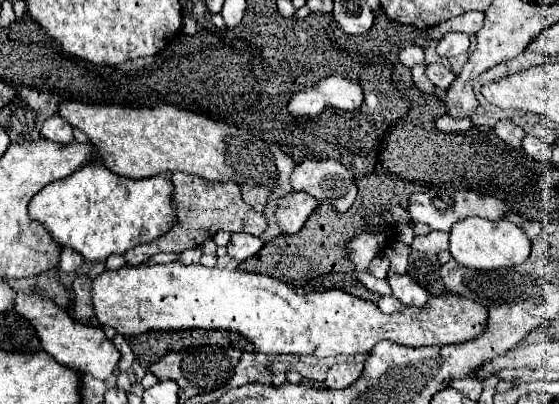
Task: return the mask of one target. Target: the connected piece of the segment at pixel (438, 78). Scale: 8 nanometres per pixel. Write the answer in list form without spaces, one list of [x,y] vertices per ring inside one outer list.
[[[438,63],[438,65],[428,65],[426,75],[428,75],[428,79],[430,79],[436,87],[440,87],[440,89],[446,89],[446,87],[456,79],[456,75],[454,75],[450,69],[446,69],[442,63]]]

